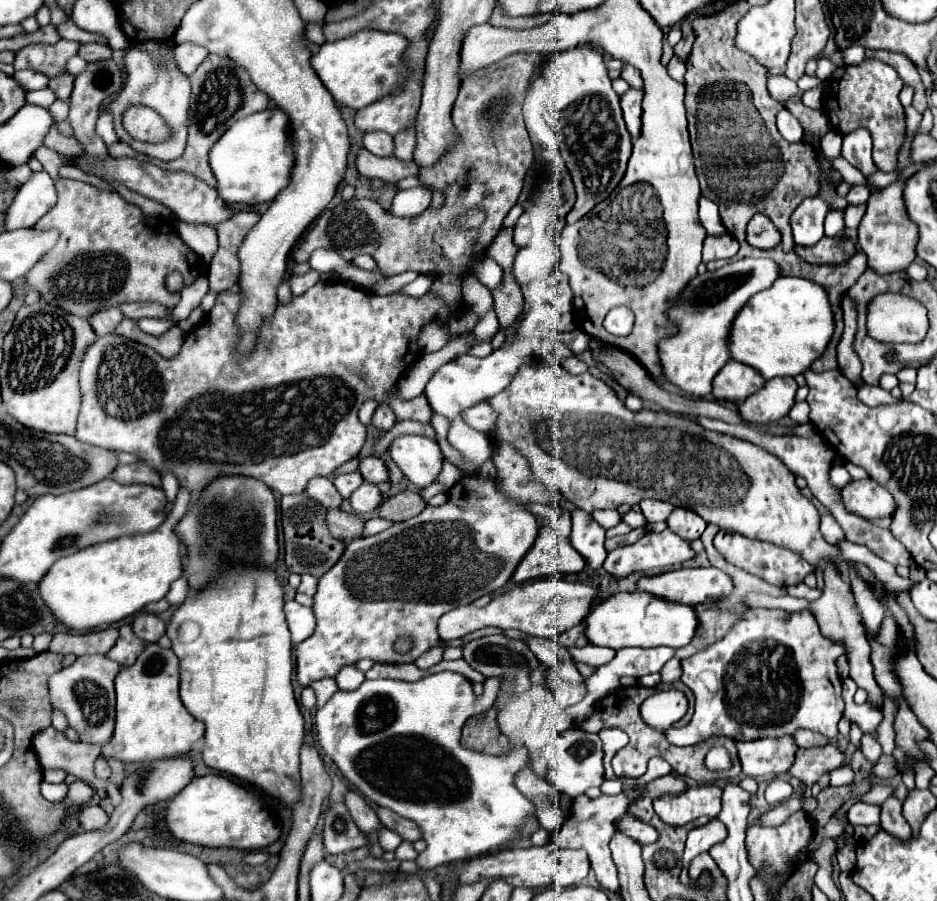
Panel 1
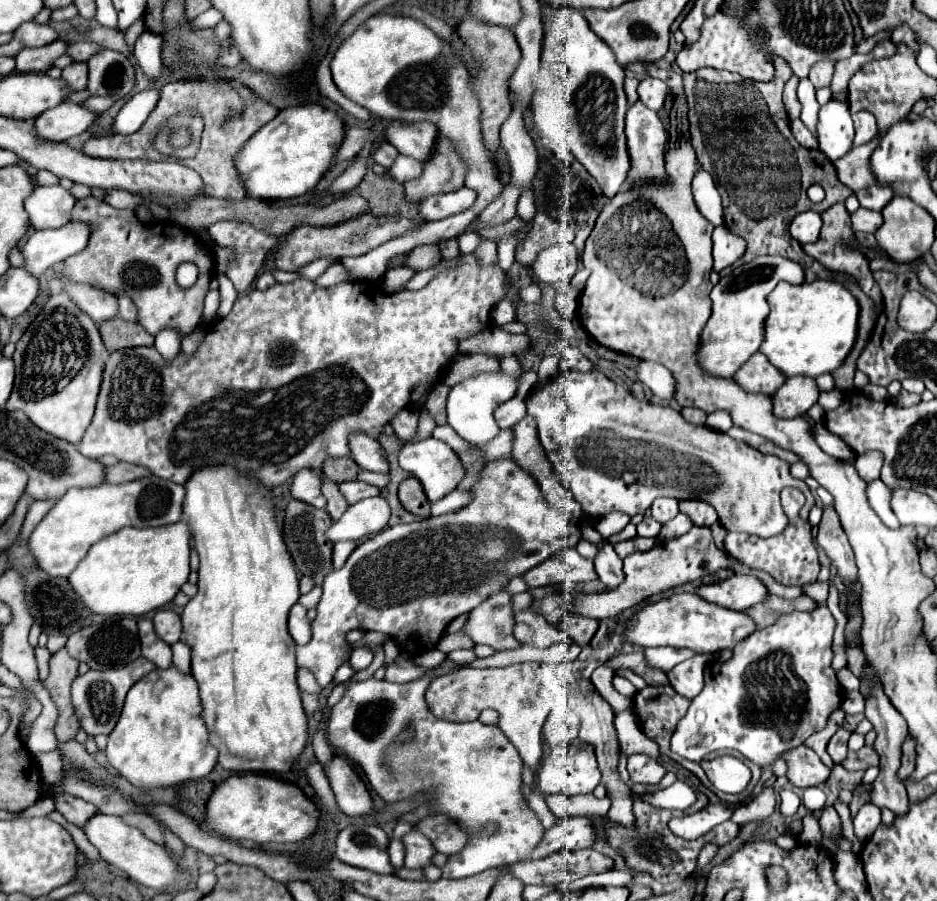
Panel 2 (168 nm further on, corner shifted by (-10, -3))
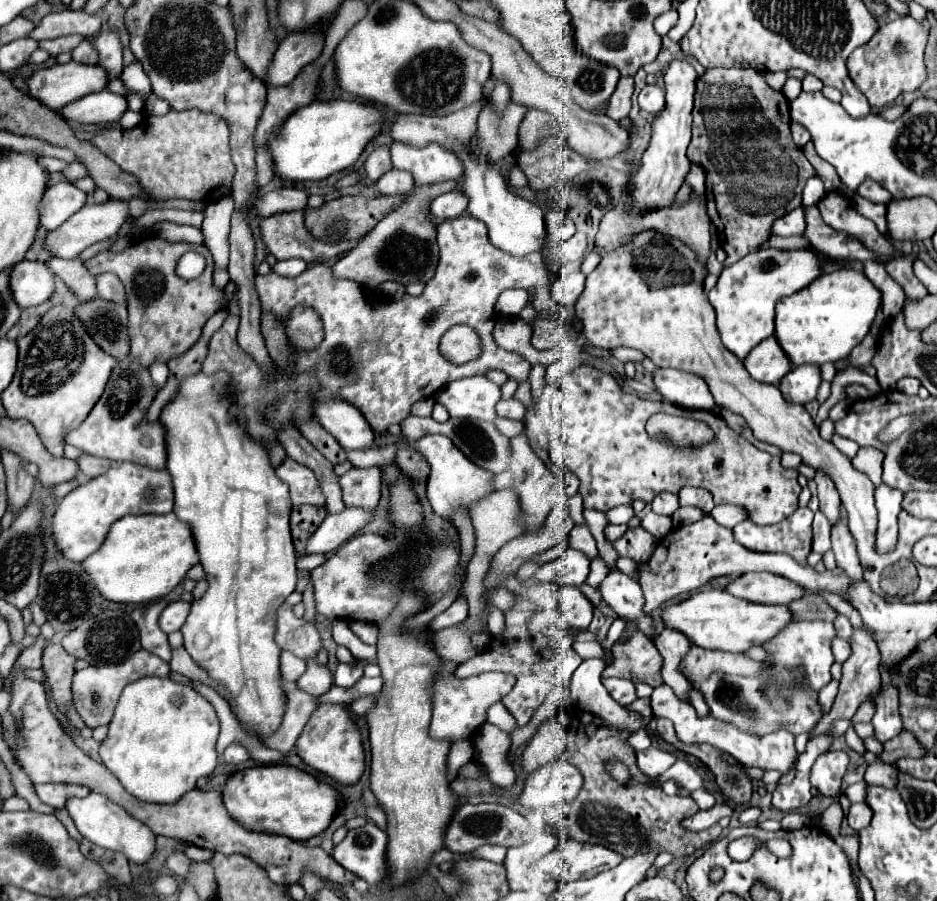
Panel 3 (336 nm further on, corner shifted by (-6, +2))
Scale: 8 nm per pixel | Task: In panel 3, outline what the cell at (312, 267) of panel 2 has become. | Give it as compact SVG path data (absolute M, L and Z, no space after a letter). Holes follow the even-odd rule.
M286 259L286 261L276 261L276 265L272 265L272 271L284 277L296 277L306 269L306 261L302 259Z

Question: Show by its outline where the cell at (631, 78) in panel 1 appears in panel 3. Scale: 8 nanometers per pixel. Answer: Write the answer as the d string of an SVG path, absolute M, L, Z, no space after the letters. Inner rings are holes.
M646 85L638 95L638 105L642 111L648 113L660 113L664 109L664 91L654 85Z

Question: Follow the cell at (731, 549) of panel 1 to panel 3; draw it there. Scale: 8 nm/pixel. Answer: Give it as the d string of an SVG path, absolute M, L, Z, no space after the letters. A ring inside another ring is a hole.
M798 507L794 511L792 517L776 523L776 525L768 525L768 527L760 527L752 521L742 521L734 527L734 535L736 541L752 551L770 551L770 553L788 553L792 555L796 561L806 563L806 557L810 553L812 547L812 519L814 513L808 507Z

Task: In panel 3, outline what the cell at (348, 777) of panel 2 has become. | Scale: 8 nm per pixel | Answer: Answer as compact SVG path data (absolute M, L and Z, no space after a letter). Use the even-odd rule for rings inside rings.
M322 703L310 715L302 735L296 741L296 755L316 771L328 775L340 785L352 785L364 773L362 733L354 717L348 715L346 703Z

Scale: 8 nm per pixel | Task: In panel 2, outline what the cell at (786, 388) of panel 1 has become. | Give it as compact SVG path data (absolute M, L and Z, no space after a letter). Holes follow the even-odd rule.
M794 376L788 378L778 392L772 394L772 414L780 418L804 416L818 400L818 386L814 378Z

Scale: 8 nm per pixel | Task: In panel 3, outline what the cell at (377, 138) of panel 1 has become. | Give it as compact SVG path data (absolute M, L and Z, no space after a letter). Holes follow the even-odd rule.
M376 147L370 155L368 155L368 159L366 159L366 163L364 163L364 173L366 173L366 177L370 179L370 181L378 181L380 179L380 175L384 175L384 173L388 173L392 169L392 161L390 161L390 149L388 147Z

